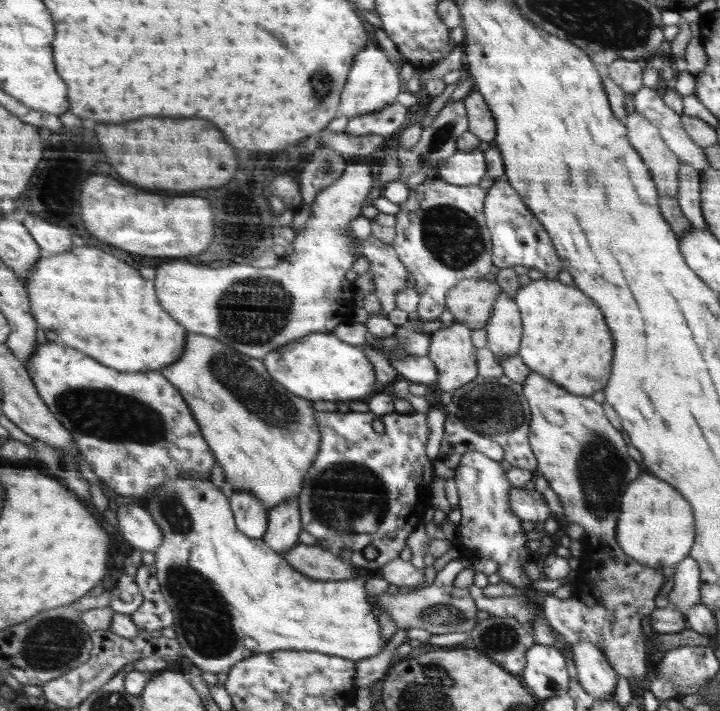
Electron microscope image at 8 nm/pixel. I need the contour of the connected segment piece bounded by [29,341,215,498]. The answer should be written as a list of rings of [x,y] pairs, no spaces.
[[[61,341],[38,345],[30,357],[29,372],[46,404],[72,432],[84,459],[93,467],[99,479],[118,495],[148,498],[168,480],[181,478],[201,478],[210,482],[215,454],[192,416],[183,394],[163,372],[124,372],[110,368],[79,348],[63,345]]]

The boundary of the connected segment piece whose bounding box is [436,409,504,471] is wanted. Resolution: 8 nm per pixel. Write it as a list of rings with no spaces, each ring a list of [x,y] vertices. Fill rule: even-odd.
[[[451,409],[444,422],[444,434],[436,459],[455,471],[462,455],[470,451],[478,451],[492,460],[504,458],[504,449],[498,443],[490,440],[490,437],[468,430]]]

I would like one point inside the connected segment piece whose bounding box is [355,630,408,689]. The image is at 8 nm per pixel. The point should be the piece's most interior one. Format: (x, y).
(372, 669)

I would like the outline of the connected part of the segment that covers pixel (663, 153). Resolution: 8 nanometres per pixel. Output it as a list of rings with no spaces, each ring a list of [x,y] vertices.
[[[638,111],[625,118],[627,136],[651,171],[660,196],[679,192],[680,161],[662,139],[658,128]]]

